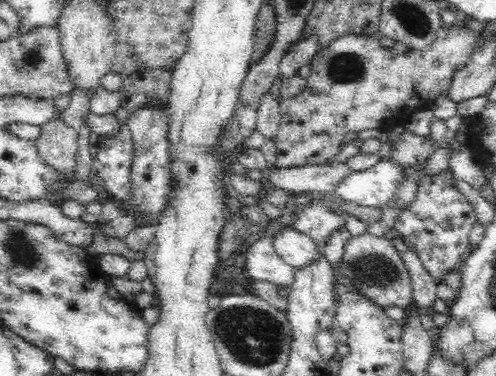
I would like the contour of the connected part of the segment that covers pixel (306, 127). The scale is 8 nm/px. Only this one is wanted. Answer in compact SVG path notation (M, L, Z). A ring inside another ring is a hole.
M459 16L456 23L443 24L433 38L434 41L424 49L396 53L392 48L382 47L372 36L350 34L336 39L326 50L318 51L311 59L311 71L306 79L308 87L290 99L280 99L281 123L278 135L273 139L277 149L276 167L332 164L342 145L358 131L378 129L390 132L394 127L404 126L414 106L431 106L438 97L449 97L454 71L467 64L476 45L476 35L470 31L466 19Z

